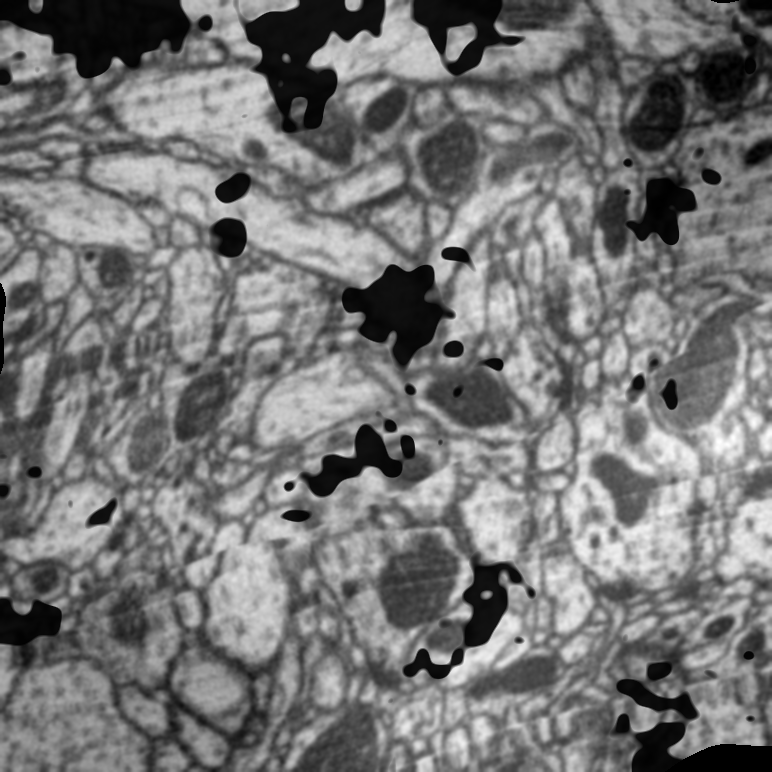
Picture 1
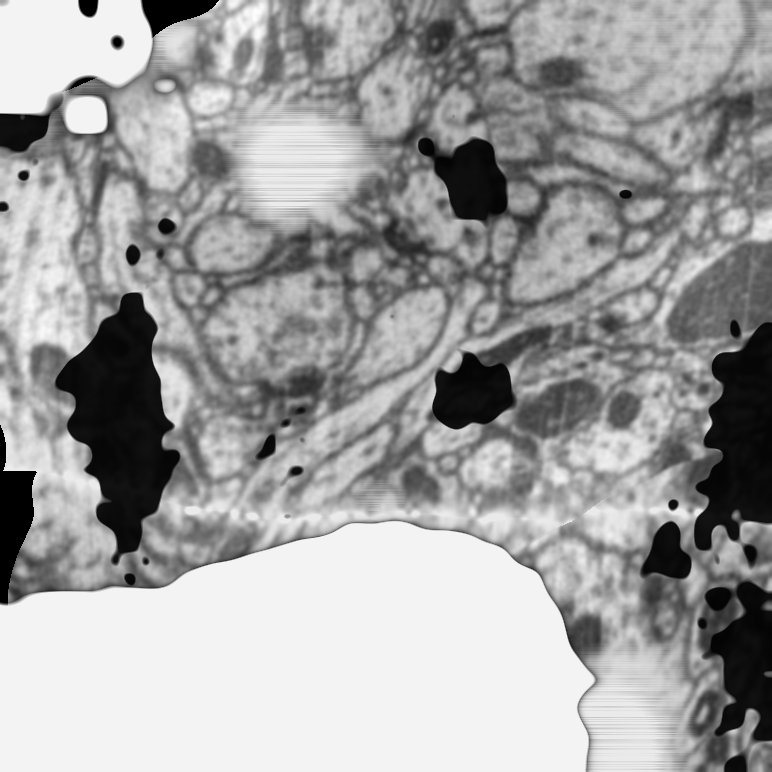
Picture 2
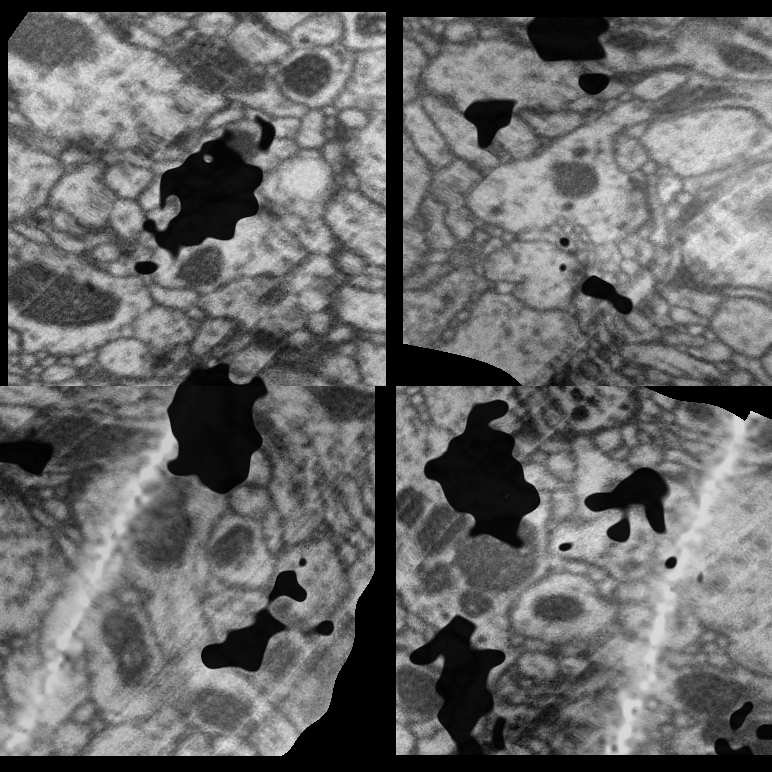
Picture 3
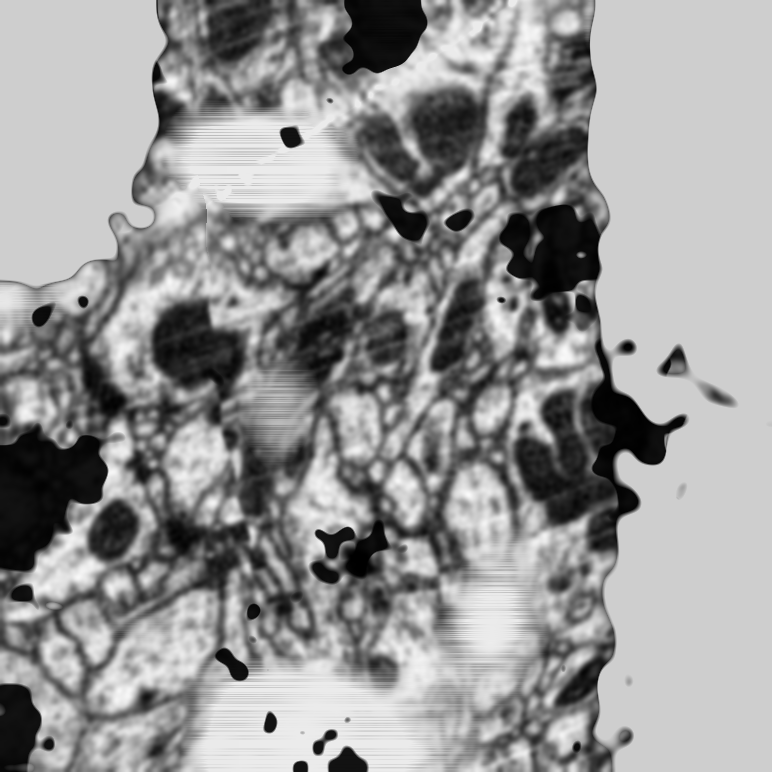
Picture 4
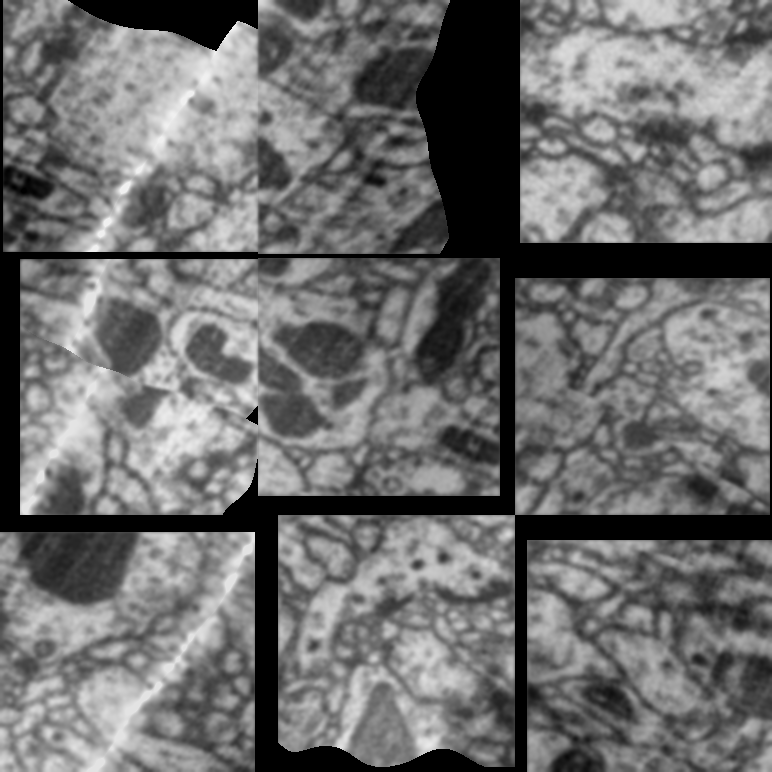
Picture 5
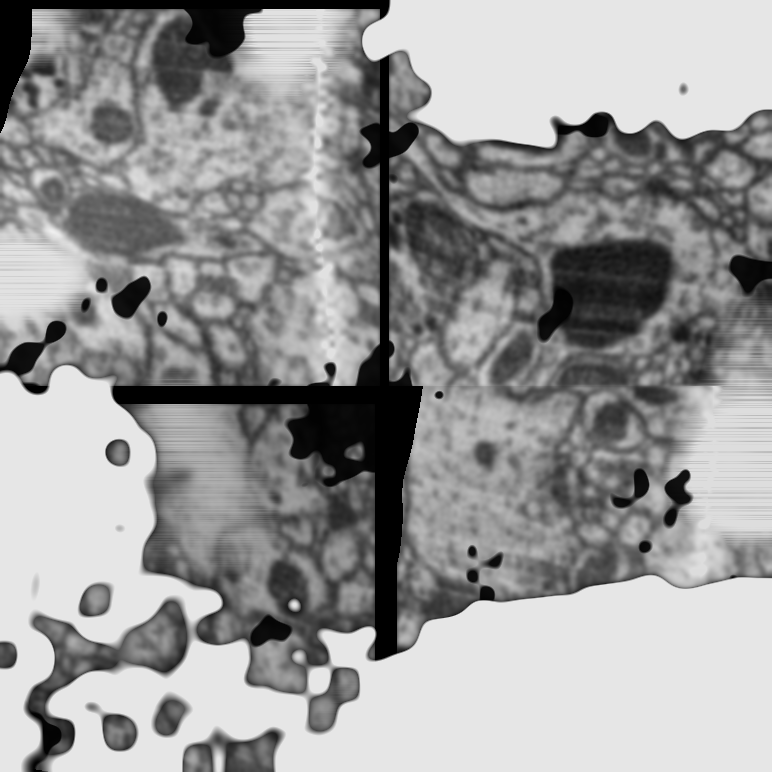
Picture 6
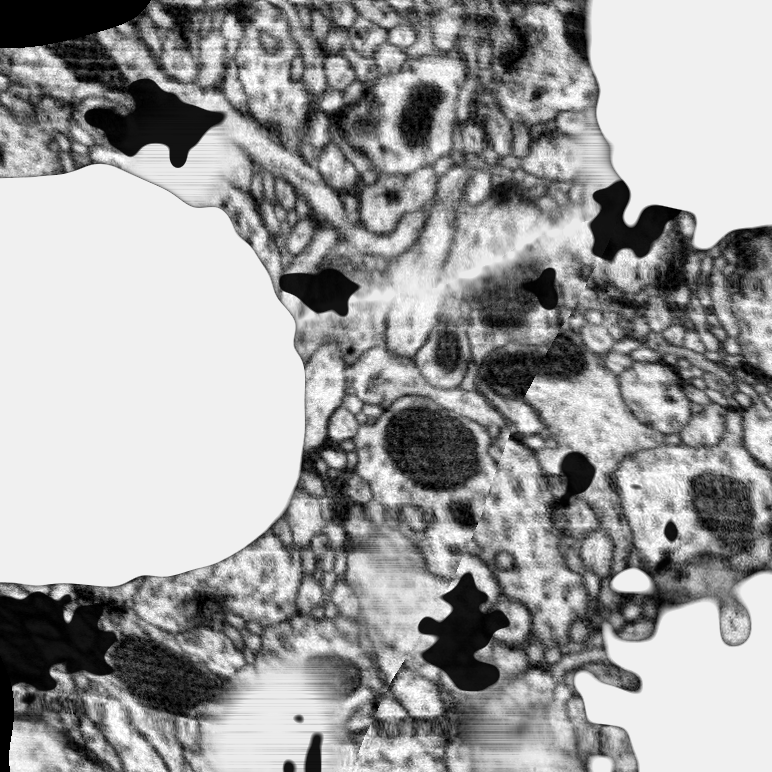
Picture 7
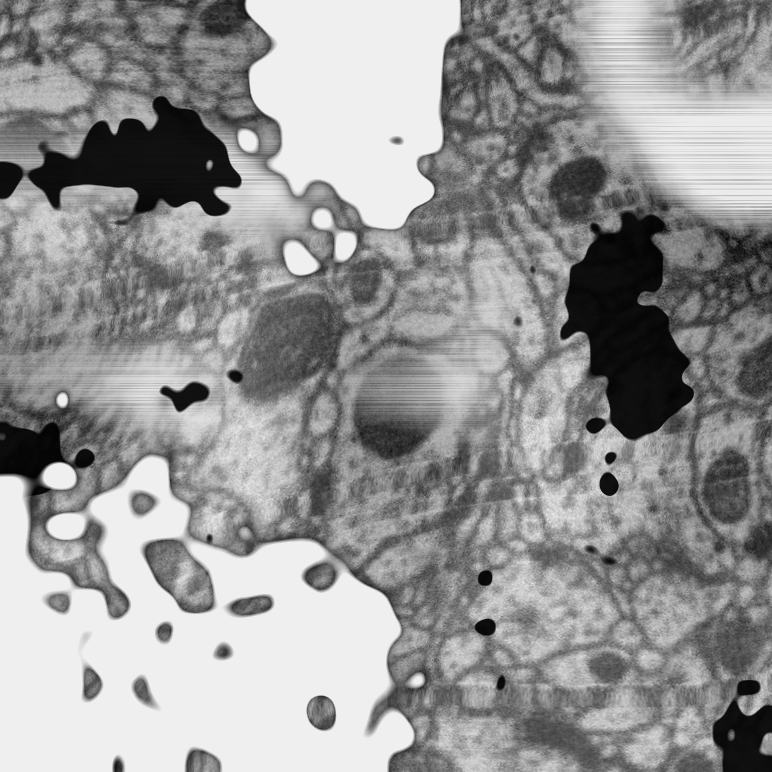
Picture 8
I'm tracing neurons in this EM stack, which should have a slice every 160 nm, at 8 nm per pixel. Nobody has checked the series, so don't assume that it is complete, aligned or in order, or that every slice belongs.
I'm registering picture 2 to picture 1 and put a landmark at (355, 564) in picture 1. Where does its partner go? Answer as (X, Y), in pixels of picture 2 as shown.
(546, 364)

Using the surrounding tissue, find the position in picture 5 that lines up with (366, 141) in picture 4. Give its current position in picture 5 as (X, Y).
(114, 411)

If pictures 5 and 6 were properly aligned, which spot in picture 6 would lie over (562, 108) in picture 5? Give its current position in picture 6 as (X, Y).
(170, 651)

